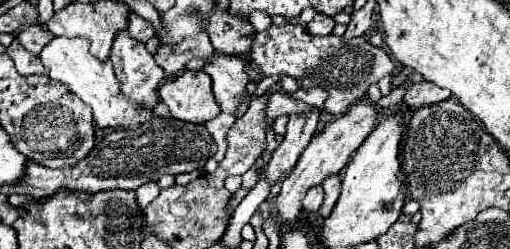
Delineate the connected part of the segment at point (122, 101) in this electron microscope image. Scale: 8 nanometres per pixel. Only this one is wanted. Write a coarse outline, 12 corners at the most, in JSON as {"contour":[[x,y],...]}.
{"contour":[[53,37],[39,57],[91,107],[97,127],[149,123],[87,39]]}

